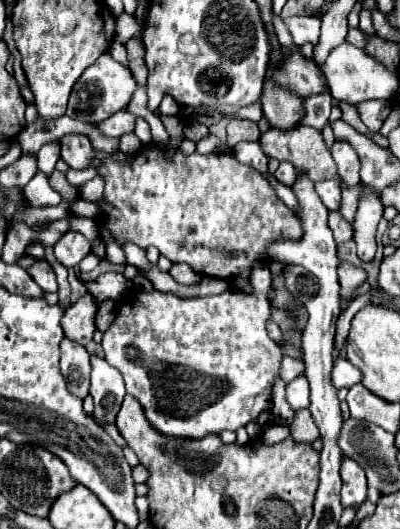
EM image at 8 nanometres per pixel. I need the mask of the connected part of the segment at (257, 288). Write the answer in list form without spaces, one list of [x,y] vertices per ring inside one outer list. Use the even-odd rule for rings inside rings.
[[[257,261],[251,283],[253,295],[227,289],[215,297],[183,299],[161,291],[133,291],[123,299],[123,305],[119,305],[115,321],[101,341],[105,361],[119,369],[127,385],[127,393],[141,403],[145,417],[163,435],[197,439],[225,429],[237,431],[267,409],[283,357],[279,345],[269,339],[265,329],[265,321],[271,317],[271,303],[267,299],[271,289],[269,261]]]

